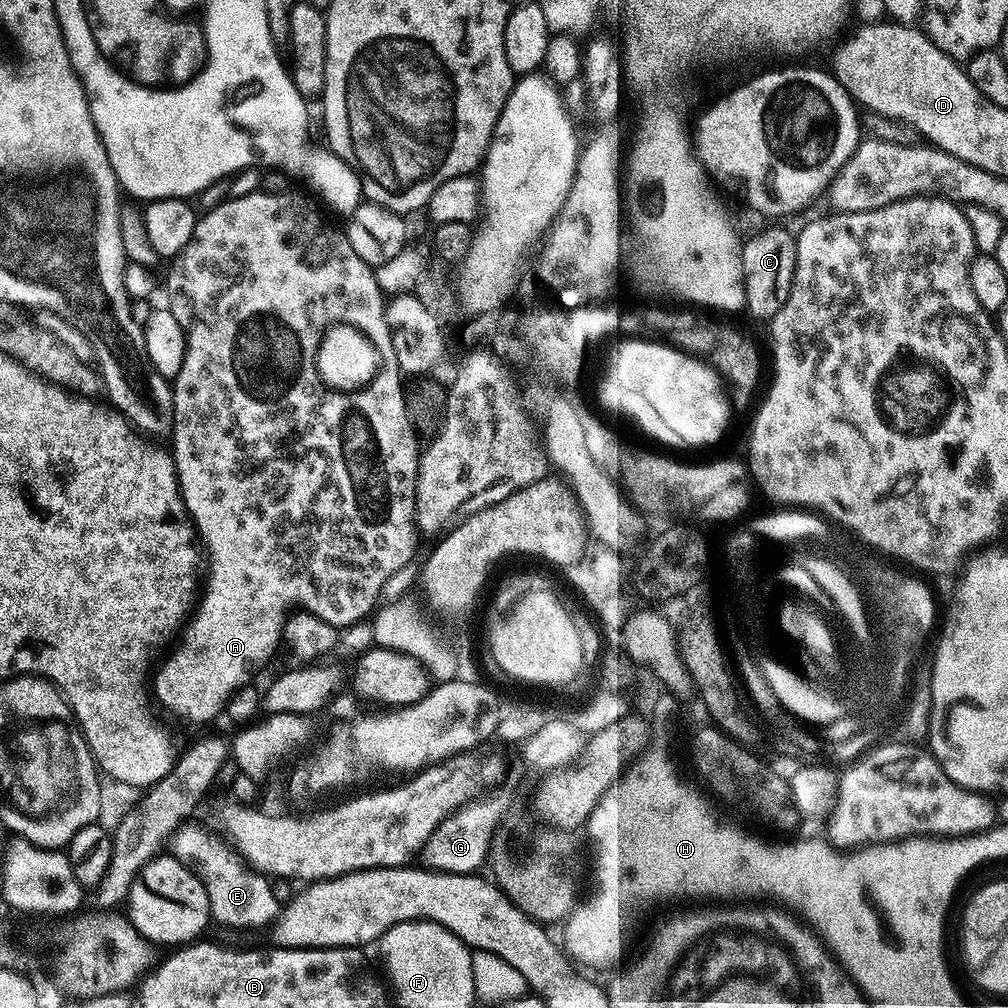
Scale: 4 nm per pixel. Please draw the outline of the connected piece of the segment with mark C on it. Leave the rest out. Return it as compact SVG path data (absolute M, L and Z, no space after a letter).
M764 228L757 236L743 241L740 257L744 271L744 303L747 311L752 311L758 319L764 320L764 322L771 321L772 316L778 314L778 310L782 310L782 306L790 294L790 286L794 278L794 266L796 265L795 235L791 231L788 233L784 228Z

